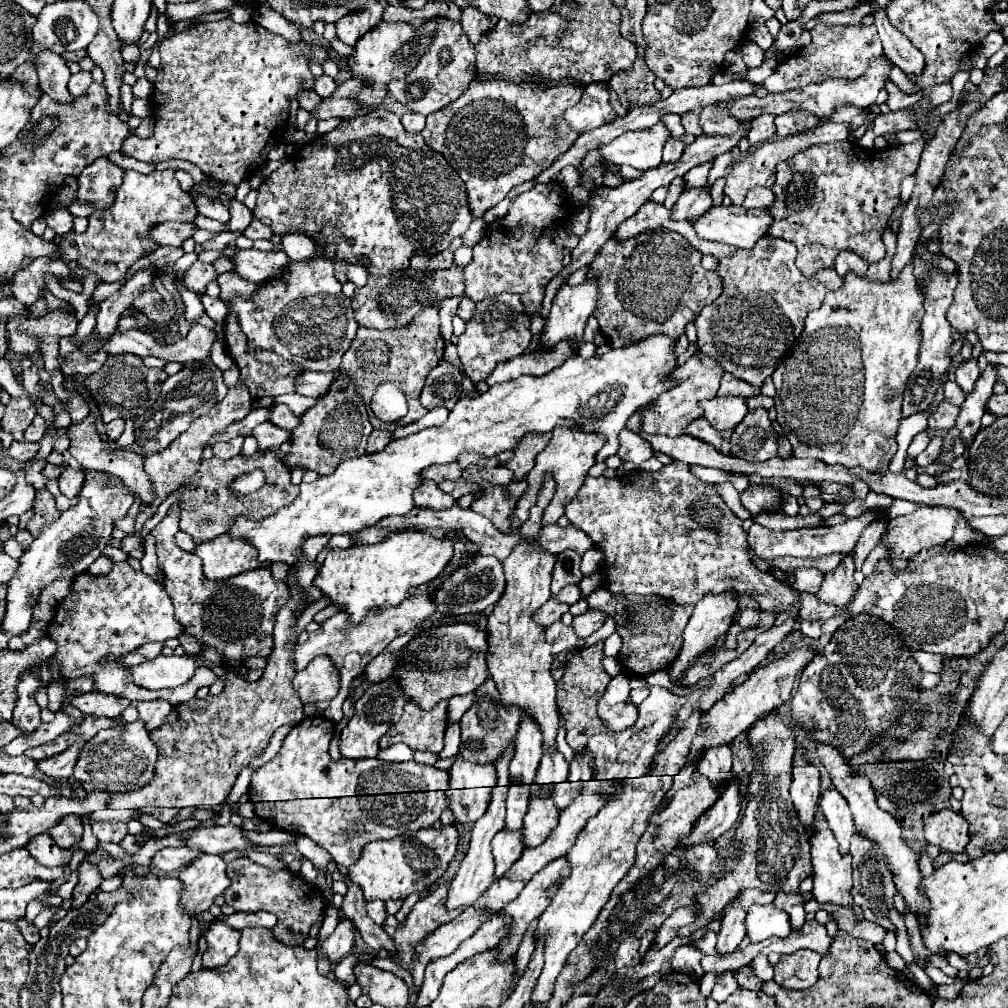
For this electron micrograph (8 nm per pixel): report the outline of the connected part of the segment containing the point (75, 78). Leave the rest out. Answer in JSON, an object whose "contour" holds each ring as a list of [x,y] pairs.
{"contour":[[[79,71],[77,75],[71,75],[69,79],[69,91],[73,97],[79,97],[81,93],[87,91],[87,87],[91,85],[91,73],[89,71]]]}

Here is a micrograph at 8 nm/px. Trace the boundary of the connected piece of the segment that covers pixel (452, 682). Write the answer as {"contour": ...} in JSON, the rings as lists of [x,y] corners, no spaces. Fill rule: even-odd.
{"contour":[[[447,625],[439,629],[429,629],[423,635],[411,639],[401,655],[401,665],[395,671],[399,683],[405,687],[405,695],[417,701],[423,709],[433,709],[441,699],[451,699],[455,695],[475,693],[489,677],[487,657],[489,633],[477,625]]]}

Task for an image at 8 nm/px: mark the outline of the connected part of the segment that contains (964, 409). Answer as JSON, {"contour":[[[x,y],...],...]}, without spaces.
{"contour":[[[989,363],[987,369],[981,373],[979,381],[975,383],[975,389],[971,395],[967,395],[965,403],[961,405],[961,411],[957,415],[957,429],[961,431],[959,437],[963,443],[971,443],[975,433],[981,429],[981,417],[985,415],[985,407],[989,397],[993,395],[993,385],[995,385],[995,367]]]}

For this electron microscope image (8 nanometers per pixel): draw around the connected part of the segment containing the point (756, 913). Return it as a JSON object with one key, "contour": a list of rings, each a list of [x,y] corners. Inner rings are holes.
{"contour":[[[753,905],[747,911],[745,927],[751,943],[761,943],[769,937],[785,939],[791,933],[787,913],[773,905]]]}

